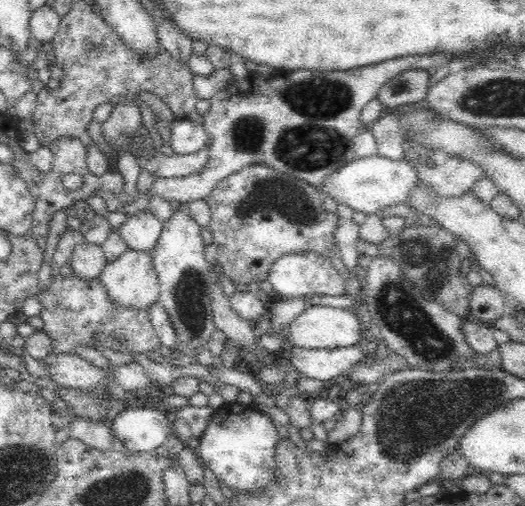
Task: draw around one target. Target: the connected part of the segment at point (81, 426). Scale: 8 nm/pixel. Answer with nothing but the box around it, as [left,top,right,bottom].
[63,418,112,450]

